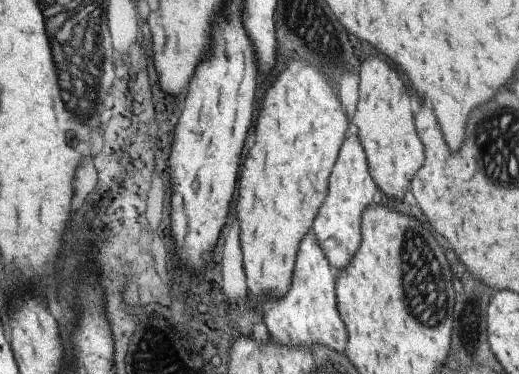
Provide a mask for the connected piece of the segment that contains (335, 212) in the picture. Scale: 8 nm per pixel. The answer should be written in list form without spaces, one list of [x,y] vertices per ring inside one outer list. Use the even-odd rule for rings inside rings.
[[[354,135],[345,138],[338,151],[336,162],[328,175],[326,198],[320,204],[314,220],[312,220],[312,236],[320,246],[326,262],[330,264],[332,278],[338,278],[338,272],[350,262],[360,244],[360,218],[362,212],[372,204],[372,194],[376,185],[370,176],[365,152]]]

